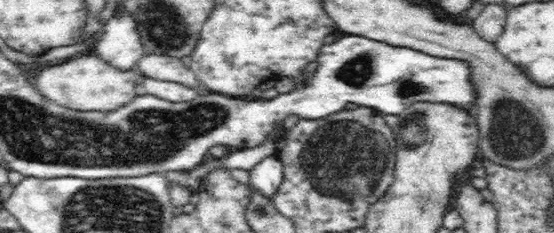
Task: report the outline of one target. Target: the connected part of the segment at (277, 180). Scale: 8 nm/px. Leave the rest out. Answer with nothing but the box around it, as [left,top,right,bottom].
[249,155,283,197]

